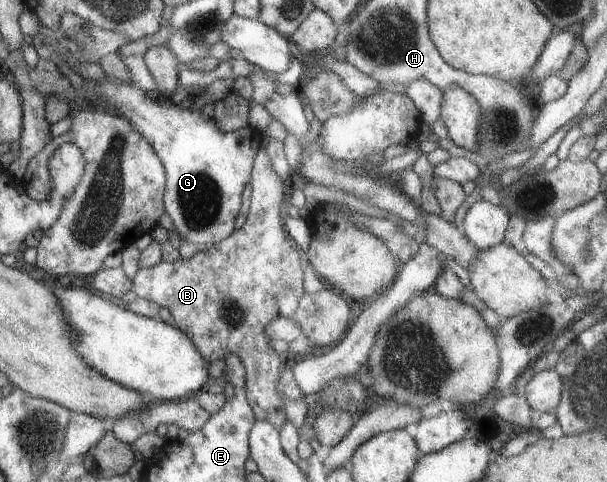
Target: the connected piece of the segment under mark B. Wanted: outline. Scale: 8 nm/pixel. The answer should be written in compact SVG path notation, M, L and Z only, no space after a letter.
M265 148L257 151L248 182L251 188L249 210L238 229L233 229L229 236L216 242L208 250L193 254L186 262L181 259L174 262L161 260L148 267L139 267L130 279L130 290L137 299L145 299L167 308L173 318L172 326L183 331L192 340L196 351L205 361L221 359L227 353L237 354L244 366L244 399L254 414L254 420L267 421L279 428L286 420L284 402L279 397L277 386L279 373L284 367L279 362L277 353L268 346L270 340L263 335L263 328L277 317L275 297L283 286L289 286L295 296L303 292L303 272L299 254L293 250L294 244L284 230L281 204L289 190L284 180L270 167Z

